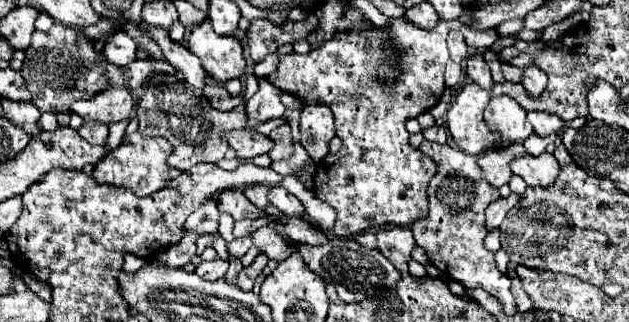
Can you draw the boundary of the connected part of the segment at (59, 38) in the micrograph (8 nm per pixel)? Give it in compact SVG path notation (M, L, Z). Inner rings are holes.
M60 23L52 27L50 33L34 33L28 51L24 53L22 77L26 79L26 87L30 87L32 99L42 113L70 113L72 103L78 99L90 99L98 91L116 87L130 91L130 73L126 69L102 59L94 51L94 43L90 43L80 29L70 29Z

